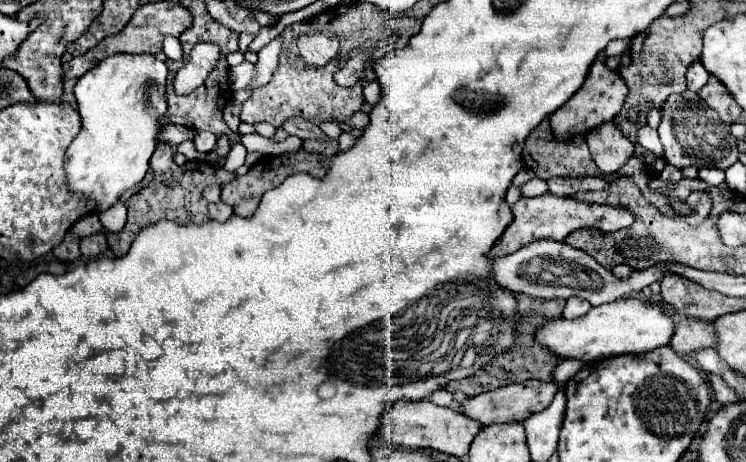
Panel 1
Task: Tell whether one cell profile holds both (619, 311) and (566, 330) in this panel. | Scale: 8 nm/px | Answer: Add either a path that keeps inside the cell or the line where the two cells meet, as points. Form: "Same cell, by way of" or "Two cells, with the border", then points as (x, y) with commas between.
Same cell, by way of (574, 328)

